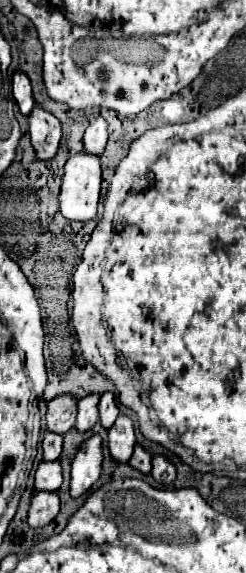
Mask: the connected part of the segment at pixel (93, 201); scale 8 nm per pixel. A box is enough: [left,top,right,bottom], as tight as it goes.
[60,150,102,222]

